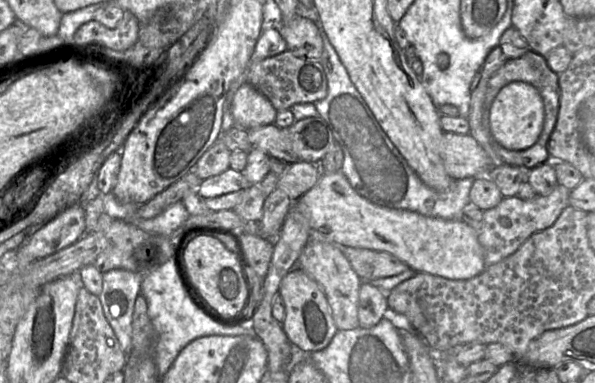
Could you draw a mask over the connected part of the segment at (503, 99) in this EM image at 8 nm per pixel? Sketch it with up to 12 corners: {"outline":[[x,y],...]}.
{"outline":[[531,84],[504,86],[490,107],[493,138],[508,150],[536,143],[544,104]]}

